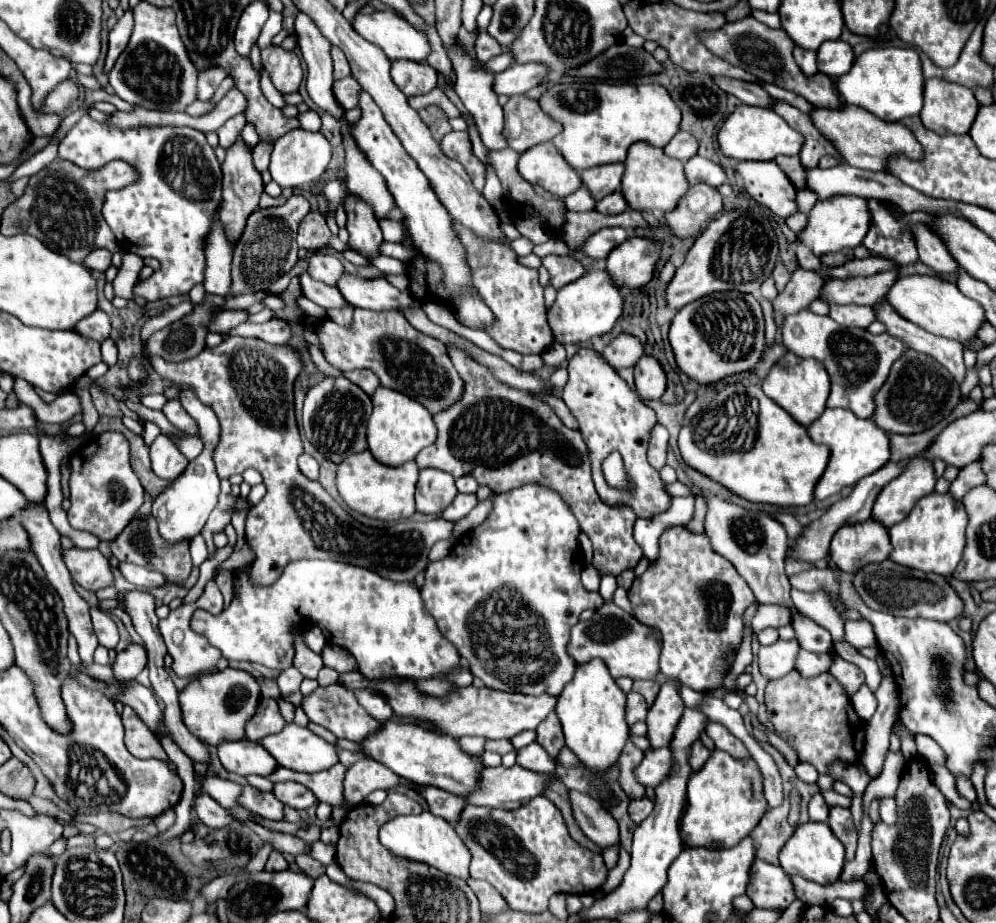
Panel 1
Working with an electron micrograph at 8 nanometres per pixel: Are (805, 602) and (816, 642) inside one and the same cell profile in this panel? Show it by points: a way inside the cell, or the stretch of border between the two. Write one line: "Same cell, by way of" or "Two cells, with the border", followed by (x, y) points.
Two cells, with the border (795, 611), (813, 619), (818, 625), (824, 626), (831, 633), (833, 642)

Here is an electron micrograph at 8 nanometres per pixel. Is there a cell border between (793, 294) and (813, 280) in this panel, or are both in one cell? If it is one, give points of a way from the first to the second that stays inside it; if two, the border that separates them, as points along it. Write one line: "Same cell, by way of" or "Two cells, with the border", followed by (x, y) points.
Same cell, by way of (803, 285)

